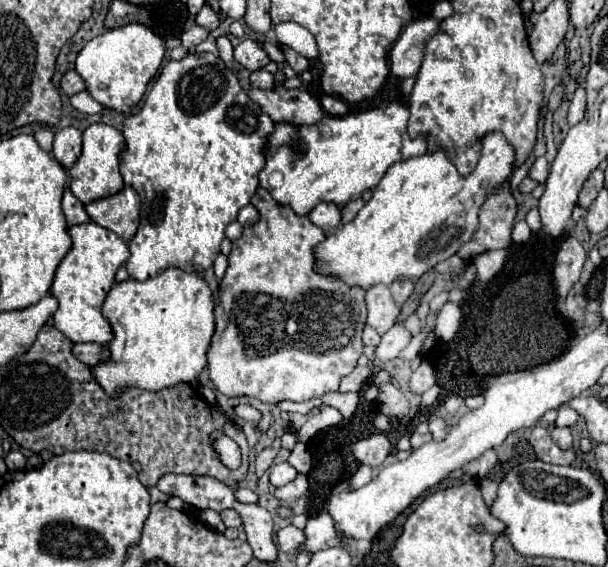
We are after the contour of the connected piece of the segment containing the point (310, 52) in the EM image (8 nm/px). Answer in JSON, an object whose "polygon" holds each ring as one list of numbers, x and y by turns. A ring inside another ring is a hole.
{"polygon":[[281,22,281,24,273,26,273,28,275,28,279,44,293,48,297,54,301,54,301,56,305,56,309,60,319,56,313,34,307,28,299,26,299,24,293,24,293,22]]}

